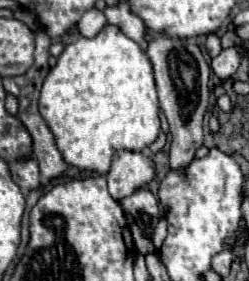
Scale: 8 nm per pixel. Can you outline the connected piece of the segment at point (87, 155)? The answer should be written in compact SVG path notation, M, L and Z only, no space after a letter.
M107 25L91 39L79 37L65 47L57 65L45 77L39 113L49 125L65 163L107 175L113 151L143 151L159 135L159 101L151 61L115 25Z

